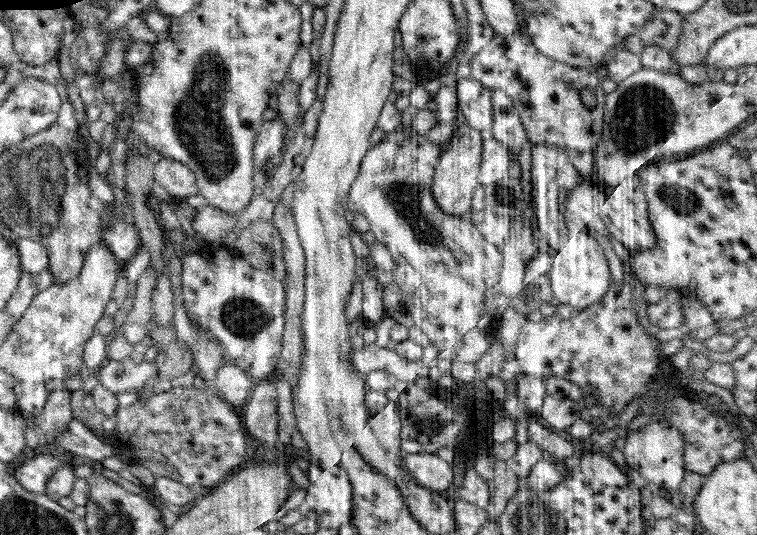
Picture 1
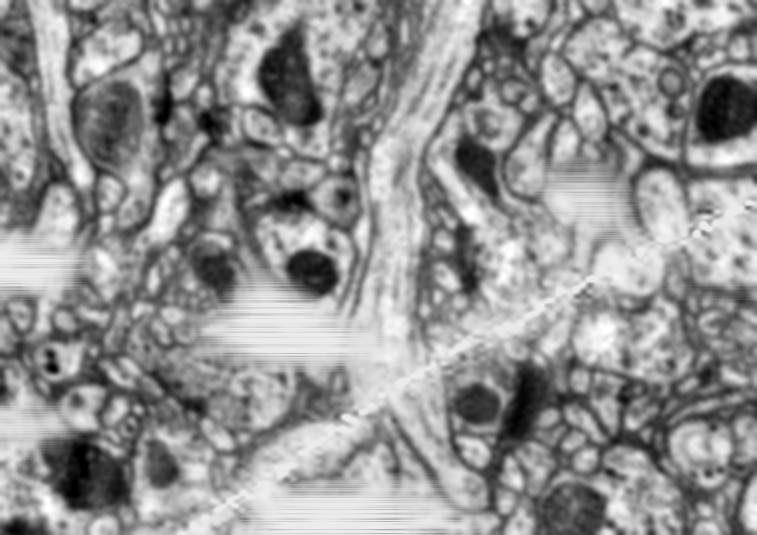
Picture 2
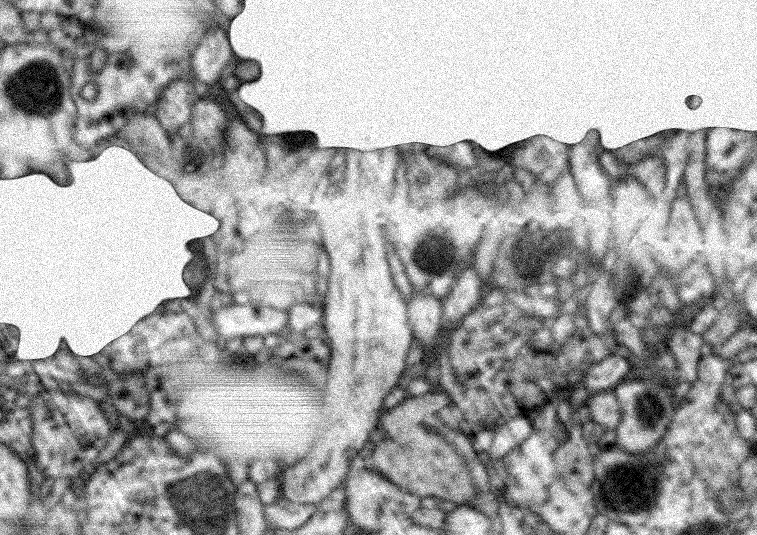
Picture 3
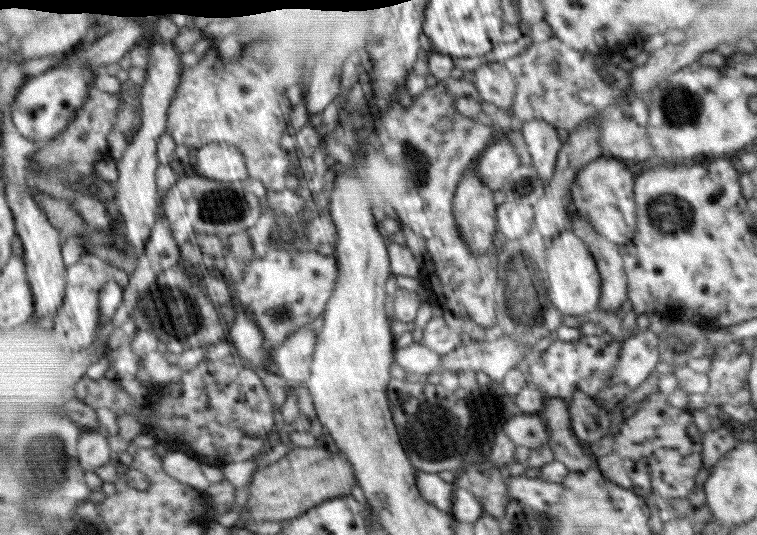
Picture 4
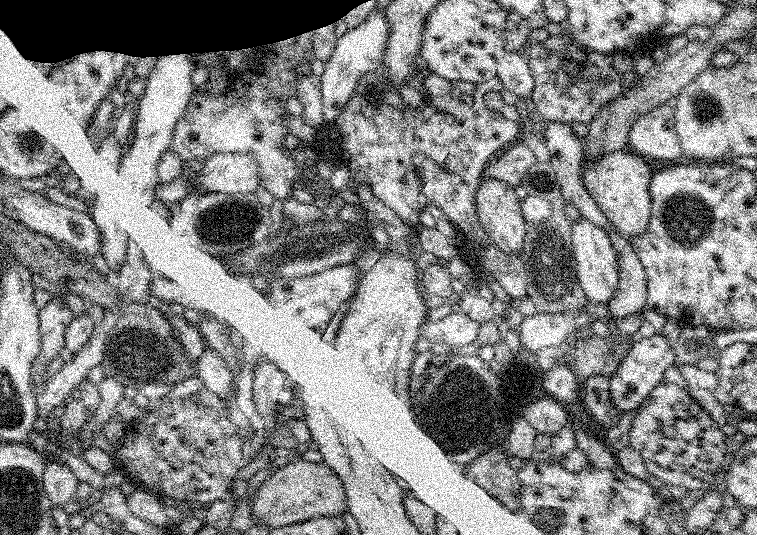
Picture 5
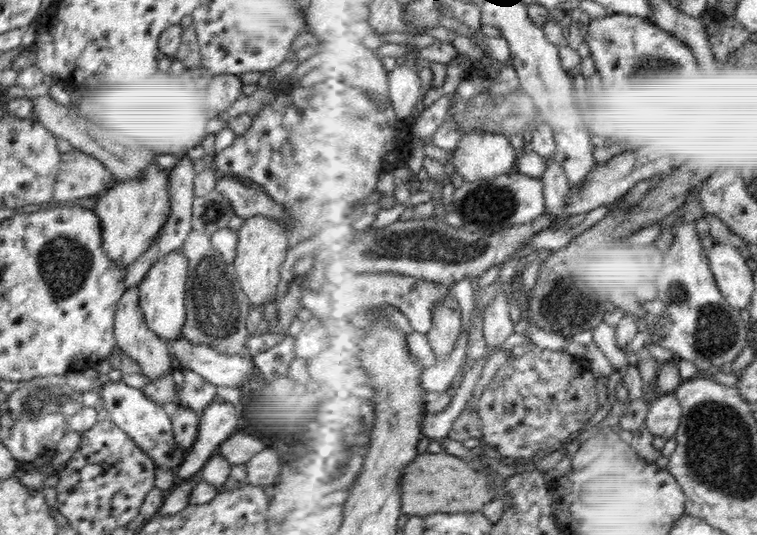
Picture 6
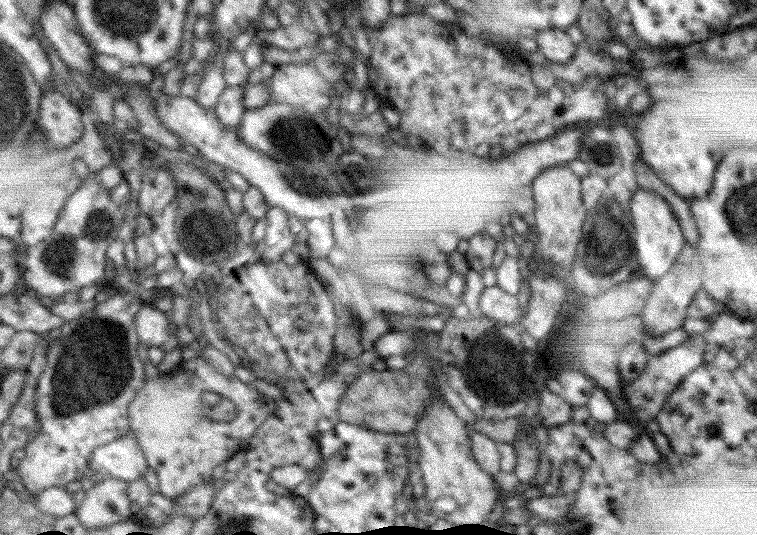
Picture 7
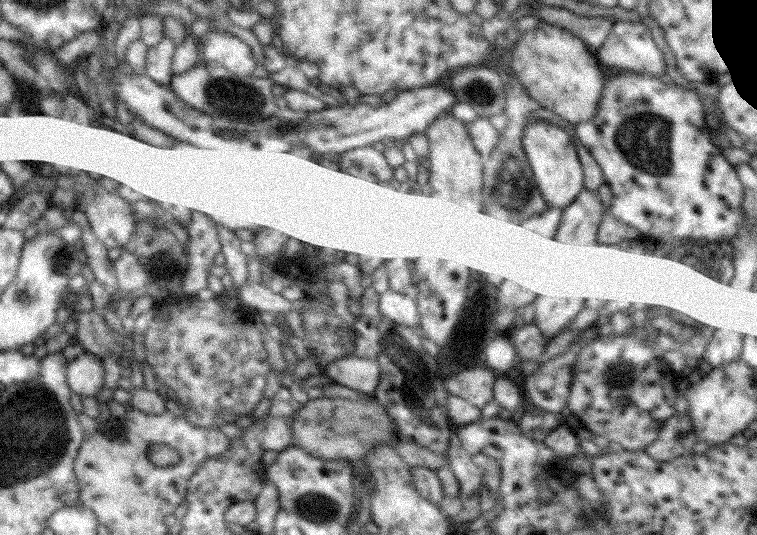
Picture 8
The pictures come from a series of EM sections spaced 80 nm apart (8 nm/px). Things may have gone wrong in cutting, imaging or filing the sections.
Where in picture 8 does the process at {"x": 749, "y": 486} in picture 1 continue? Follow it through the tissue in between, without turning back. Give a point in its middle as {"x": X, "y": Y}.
{"x": 726, "y": 402}

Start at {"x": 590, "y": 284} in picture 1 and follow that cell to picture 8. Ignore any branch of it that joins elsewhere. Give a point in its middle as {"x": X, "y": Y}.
{"x": 551, "y": 152}

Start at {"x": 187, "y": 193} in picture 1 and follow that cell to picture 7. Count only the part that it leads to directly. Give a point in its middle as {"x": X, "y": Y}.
{"x": 301, "y": 87}

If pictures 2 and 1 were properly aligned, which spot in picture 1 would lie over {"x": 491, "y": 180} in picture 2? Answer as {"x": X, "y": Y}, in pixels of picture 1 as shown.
{"x": 417, "y": 209}

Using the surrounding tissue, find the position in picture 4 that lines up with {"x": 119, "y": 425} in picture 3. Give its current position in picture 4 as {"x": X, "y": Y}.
{"x": 607, "y": 453}

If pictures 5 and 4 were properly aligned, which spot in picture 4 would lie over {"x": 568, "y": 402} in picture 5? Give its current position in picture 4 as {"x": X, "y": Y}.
{"x": 546, "y": 415}

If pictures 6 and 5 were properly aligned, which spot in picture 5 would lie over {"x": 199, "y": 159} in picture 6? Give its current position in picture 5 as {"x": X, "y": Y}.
{"x": 542, "y": 130}

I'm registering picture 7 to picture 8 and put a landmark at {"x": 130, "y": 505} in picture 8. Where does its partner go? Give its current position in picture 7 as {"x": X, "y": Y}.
{"x": 183, "y": 450}

